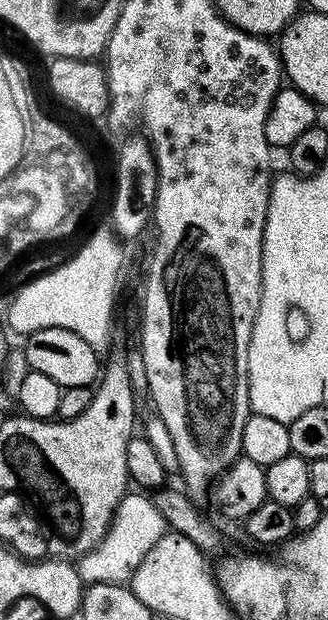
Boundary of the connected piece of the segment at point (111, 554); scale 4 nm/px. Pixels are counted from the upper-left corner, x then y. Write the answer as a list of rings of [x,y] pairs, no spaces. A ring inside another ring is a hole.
[[[127,493],[113,516],[113,522],[104,539],[76,564],[83,585],[127,583],[139,568],[145,554],[168,530],[164,518],[156,510],[153,499],[146,494]]]

